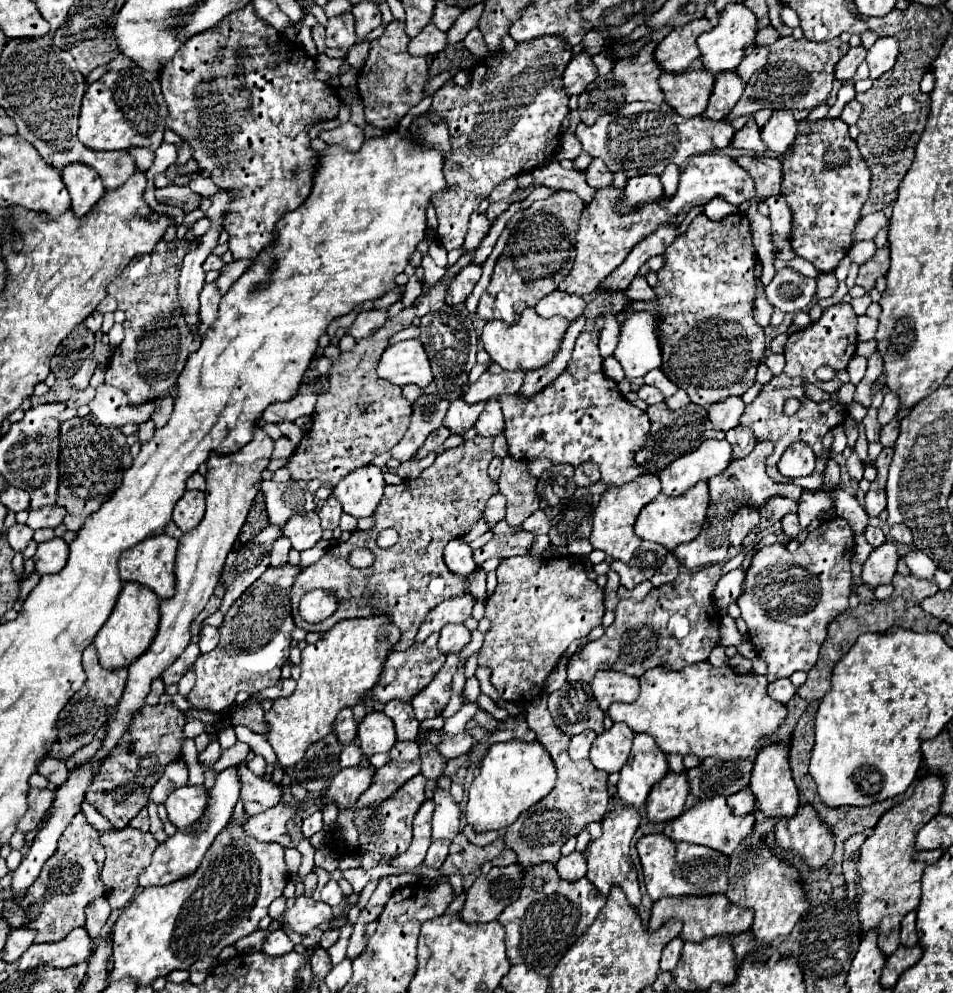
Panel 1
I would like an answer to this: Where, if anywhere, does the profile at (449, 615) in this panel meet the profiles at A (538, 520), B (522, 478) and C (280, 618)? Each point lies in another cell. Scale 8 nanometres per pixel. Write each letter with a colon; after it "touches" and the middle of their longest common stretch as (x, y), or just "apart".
A: apart
B: apart
C: apart

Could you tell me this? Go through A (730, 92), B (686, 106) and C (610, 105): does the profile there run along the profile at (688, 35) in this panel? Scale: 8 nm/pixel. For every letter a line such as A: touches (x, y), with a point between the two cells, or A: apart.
A: apart
B: touches (684, 69)
C: touches (655, 60)

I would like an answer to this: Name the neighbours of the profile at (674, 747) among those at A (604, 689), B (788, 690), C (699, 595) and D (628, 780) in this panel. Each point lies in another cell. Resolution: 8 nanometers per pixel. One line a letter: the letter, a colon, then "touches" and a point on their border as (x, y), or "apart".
A: touches (624, 701)
B: touches (772, 697)
C: touches (671, 668)
D: touches (654, 740)

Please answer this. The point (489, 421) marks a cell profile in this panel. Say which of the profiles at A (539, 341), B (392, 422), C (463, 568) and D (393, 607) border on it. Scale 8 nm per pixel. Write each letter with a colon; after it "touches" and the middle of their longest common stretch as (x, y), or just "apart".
A: apart
B: apart
C: apart
D: touches (485, 436)

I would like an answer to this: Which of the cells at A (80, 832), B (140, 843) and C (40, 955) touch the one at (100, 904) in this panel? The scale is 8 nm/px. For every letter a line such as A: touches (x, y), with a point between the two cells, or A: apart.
A: touches (87, 906)
B: touches (108, 902)
C: touches (87, 933)

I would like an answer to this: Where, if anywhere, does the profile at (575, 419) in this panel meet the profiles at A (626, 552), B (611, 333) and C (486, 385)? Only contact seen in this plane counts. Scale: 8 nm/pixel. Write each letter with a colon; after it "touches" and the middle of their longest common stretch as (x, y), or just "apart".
A: touches (630, 481)
B: touches (598, 346)
C: touches (505, 394)

